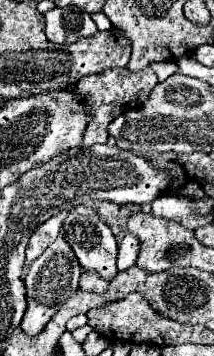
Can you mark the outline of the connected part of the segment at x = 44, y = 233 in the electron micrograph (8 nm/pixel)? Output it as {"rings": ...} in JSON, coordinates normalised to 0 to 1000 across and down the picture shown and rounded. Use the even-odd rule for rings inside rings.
{"rings":[[[285,598],[285,604],[238,610],[201,632],[182,632],[182,643],[145,660],[136,688],[126,688],[126,739],[117,739],[126,750],[154,739],[154,728],[173,728],[192,716],[192,705],[210,705],[276,666],[285,626],[294,626],[304,610],[313,610],[313,598]]]}

